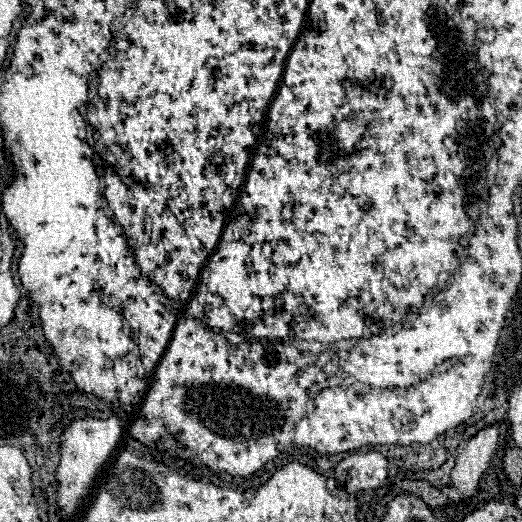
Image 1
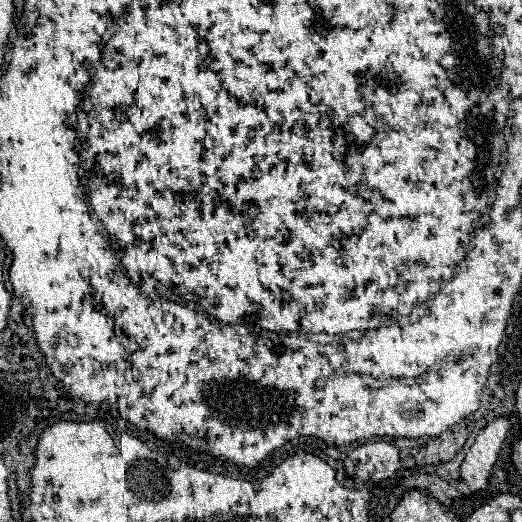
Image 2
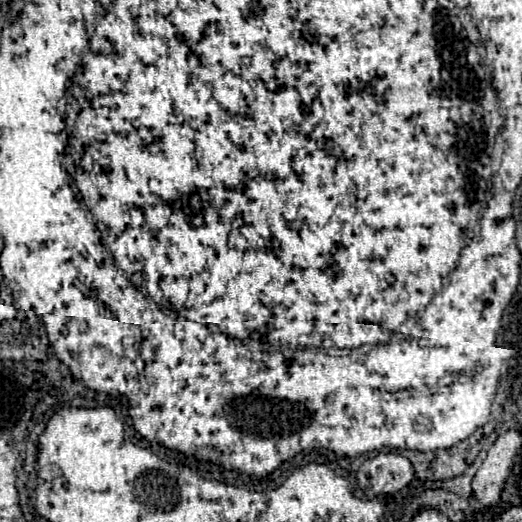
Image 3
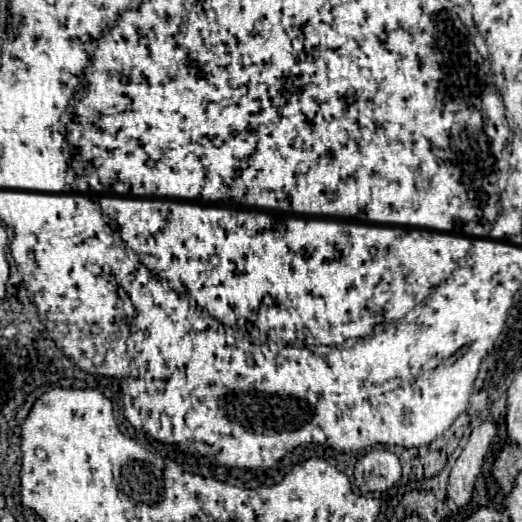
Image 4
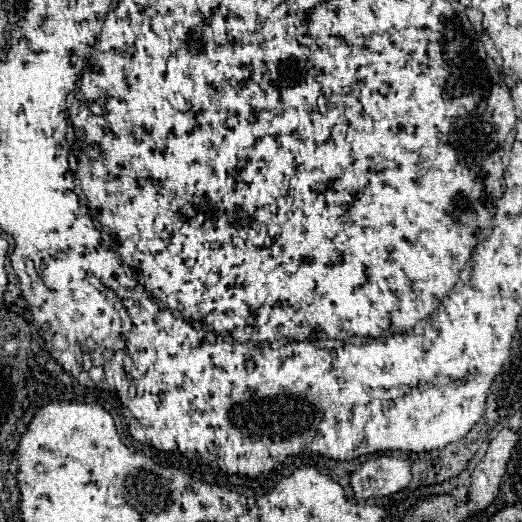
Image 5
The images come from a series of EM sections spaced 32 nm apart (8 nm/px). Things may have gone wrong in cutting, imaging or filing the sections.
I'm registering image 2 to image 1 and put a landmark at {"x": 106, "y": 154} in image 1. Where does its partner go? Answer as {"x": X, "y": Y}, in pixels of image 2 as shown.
{"x": 94, "y": 161}

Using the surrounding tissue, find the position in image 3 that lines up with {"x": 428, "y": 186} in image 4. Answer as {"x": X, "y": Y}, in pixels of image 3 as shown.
{"x": 423, "y": 169}

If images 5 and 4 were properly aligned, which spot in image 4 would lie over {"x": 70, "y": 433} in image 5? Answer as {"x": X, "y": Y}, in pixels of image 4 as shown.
{"x": 69, "y": 417}

